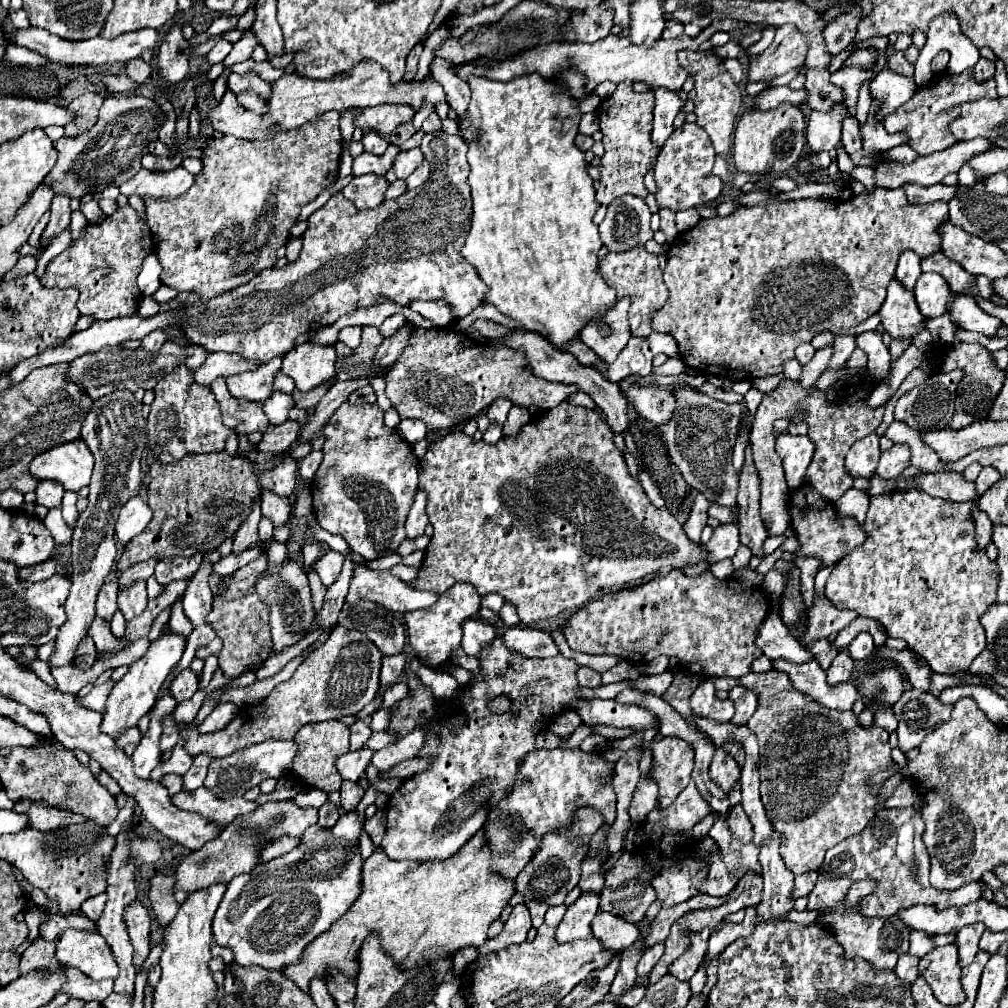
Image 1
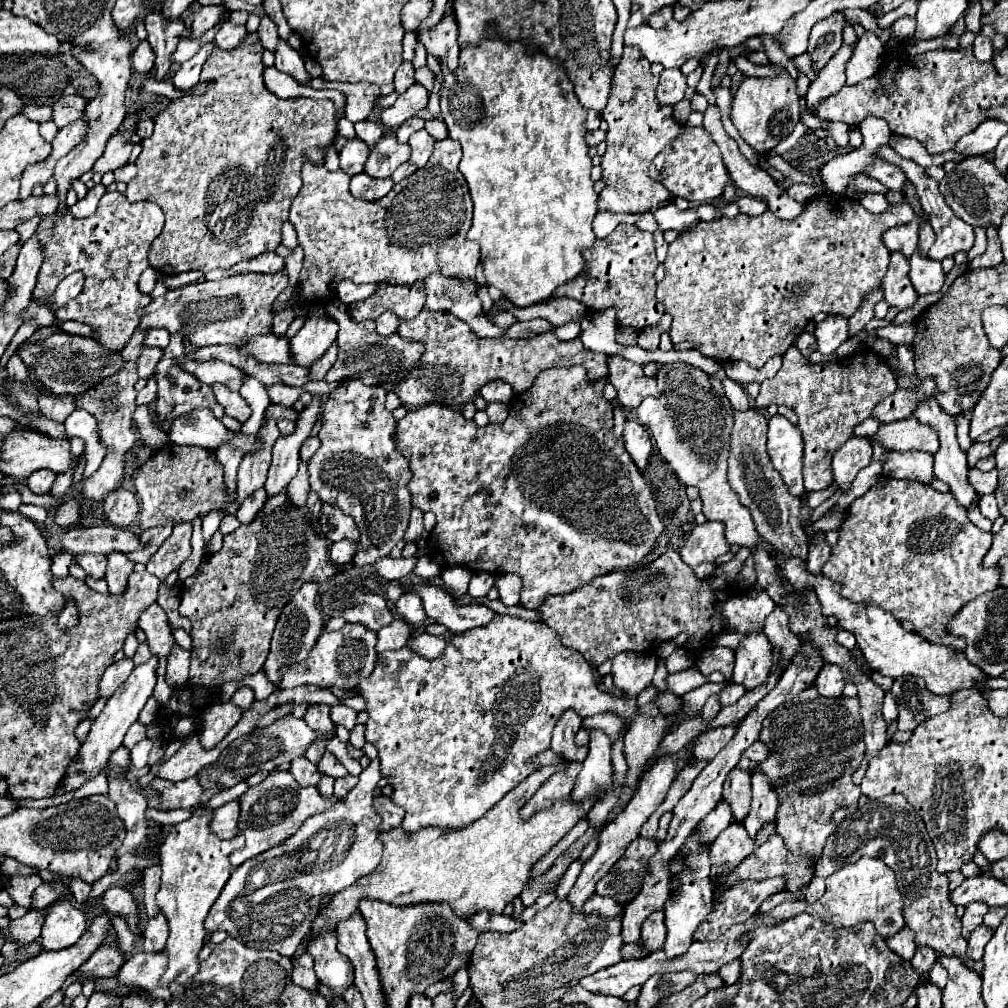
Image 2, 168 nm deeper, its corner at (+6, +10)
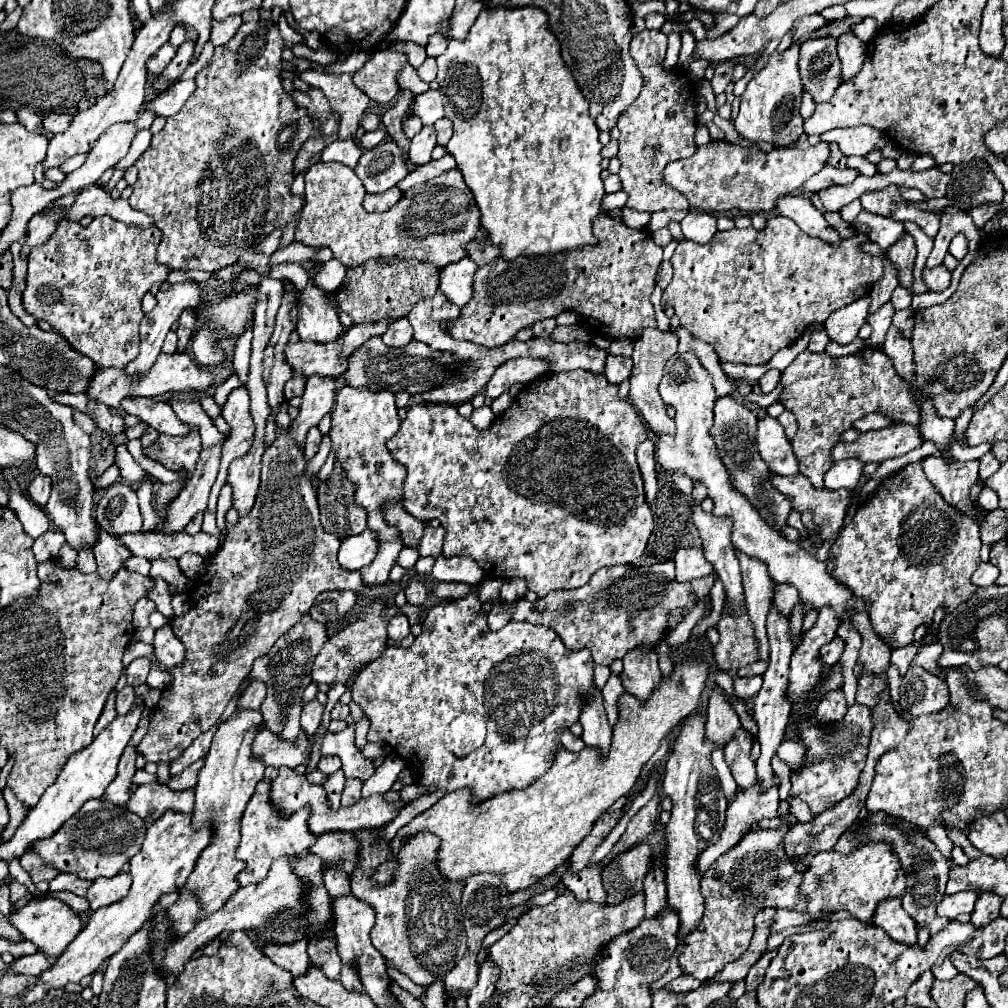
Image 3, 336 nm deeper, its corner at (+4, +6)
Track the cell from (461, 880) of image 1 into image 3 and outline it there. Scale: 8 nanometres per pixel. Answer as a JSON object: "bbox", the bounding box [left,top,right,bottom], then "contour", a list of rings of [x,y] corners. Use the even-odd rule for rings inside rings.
{"bbox":[372,654,710,894],"contour":[[[694,654],[688,662],[674,666],[672,676],[662,680],[648,702],[640,704],[636,696],[622,694],[620,720],[614,726],[612,746],[606,758],[600,758],[600,752],[588,746],[582,752],[568,752],[566,748],[560,748],[552,768],[524,790],[496,794],[476,806],[468,804],[468,790],[446,794],[440,802],[436,802],[436,806],[418,814],[412,822],[400,828],[400,832],[396,832],[390,842],[392,854],[372,874],[372,882],[392,882],[398,866],[398,852],[402,850],[404,840],[408,836],[416,836],[418,832],[430,832],[440,838],[436,868],[442,878],[450,882],[464,884],[468,878],[488,872],[498,874],[510,894],[528,890],[530,886],[542,882],[558,864],[570,858],[572,850],[590,834],[592,822],[634,788],[640,770],[658,750],[660,740],[698,706],[708,672],[710,666],[702,660],[702,656]]]}

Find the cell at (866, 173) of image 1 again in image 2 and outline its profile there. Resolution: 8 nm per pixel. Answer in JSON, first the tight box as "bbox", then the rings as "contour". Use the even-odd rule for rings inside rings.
{"bbox":[860,194,890,212],"contour":[[[866,194],[860,198],[860,204],[868,210],[868,212],[886,212],[890,208],[886,196],[880,194]]]}

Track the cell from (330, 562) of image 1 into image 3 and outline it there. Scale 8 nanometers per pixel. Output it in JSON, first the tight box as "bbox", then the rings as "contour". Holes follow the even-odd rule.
{"bbox":[338,530,378,570],"contour":[[[364,530],[358,536],[350,536],[340,544],[338,562],[346,570],[360,570],[362,566],[370,564],[378,548],[378,540],[372,530]]]}

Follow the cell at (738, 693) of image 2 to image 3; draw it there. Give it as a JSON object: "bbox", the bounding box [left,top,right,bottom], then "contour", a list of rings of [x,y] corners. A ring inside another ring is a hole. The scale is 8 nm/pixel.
{"bbox":[734,676,762,702],"contour":[[[762,676],[736,678],[736,680],[734,680],[734,694],[736,694],[740,700],[748,702],[748,700],[752,700],[752,698],[758,694],[760,682],[762,682]]]}

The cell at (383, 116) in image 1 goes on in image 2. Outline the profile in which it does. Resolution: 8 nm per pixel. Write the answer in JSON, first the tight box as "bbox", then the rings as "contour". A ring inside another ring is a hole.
{"bbox":[380,84,428,126],"contour":[[[414,84],[410,86],[410,90],[402,96],[398,96],[396,104],[386,108],[380,114],[380,122],[386,126],[400,126],[404,124],[408,118],[412,118],[416,112],[424,110],[428,106],[428,90],[422,84]]]}

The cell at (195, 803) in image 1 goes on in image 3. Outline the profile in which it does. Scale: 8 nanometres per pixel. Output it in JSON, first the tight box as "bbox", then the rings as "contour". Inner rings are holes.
{"bbox":[126,782,194,824],"contour":[[[152,782],[152,784],[138,786],[138,790],[130,796],[126,808],[138,814],[140,818],[144,818],[144,822],[152,824],[168,810],[190,814],[194,808],[194,794],[192,790],[176,792],[164,784]]]}

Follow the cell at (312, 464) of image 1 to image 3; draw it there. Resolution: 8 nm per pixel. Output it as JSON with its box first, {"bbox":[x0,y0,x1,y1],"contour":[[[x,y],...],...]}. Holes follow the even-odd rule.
{"bbox":[304,426,322,460],"contour":[[[314,426],[314,428],[308,432],[306,444],[304,444],[304,458],[306,458],[306,460],[312,460],[312,458],[316,456],[318,446],[320,446],[320,440],[322,440],[322,434],[320,434],[320,430]]]}

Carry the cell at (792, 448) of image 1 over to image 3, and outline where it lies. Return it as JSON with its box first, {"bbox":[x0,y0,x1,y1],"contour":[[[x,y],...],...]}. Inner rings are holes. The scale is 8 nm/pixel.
{"bbox":[756,416,800,476],"contour":[[[764,416],[758,422],[756,444],[758,444],[762,460],[768,464],[768,468],[774,474],[796,476],[800,472],[798,458],[794,456],[792,444],[784,432],[784,426],[776,418]]]}

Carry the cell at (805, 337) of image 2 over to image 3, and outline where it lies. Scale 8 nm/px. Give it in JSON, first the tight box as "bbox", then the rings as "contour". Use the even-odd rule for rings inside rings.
{"bbox":[808,330,828,352],"contour":[[[822,330],[822,332],[816,332],[816,334],[812,334],[808,348],[810,348],[812,352],[822,352],[822,350],[826,348],[826,344],[828,344],[828,336],[826,336],[826,332]]]}

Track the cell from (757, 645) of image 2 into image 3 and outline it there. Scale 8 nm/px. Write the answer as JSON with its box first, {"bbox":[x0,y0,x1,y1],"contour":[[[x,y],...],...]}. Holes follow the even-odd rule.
{"bbox":[736,550,774,662],"contour":[[[736,550],[736,558],[740,560],[740,568],[742,568],[742,582],[744,582],[744,596],[746,596],[746,610],[750,616],[750,622],[756,630],[756,646],[760,646],[758,650],[758,662],[768,662],[768,634],[766,634],[766,616],[770,610],[770,602],[772,602],[772,594],[774,594],[774,582],[770,580],[770,576],[766,576],[764,572],[764,562],[746,556],[744,552]]]}

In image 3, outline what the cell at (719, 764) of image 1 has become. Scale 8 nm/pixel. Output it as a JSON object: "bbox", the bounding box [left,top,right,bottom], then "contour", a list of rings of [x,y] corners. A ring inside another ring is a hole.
{"bbox":[706,688,740,744],"contour":[[[716,688],[710,696],[708,704],[708,720],[706,720],[706,742],[710,744],[726,744],[736,730],[740,728],[740,718],[722,694],[720,688]]]}

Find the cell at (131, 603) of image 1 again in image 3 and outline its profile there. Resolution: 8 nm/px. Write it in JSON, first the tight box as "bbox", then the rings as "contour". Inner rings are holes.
{"bbox":[94,528,132,578],"contour":[[[98,528],[98,542],[94,546],[94,556],[98,564],[98,574],[102,578],[112,578],[116,570],[124,568],[124,562],[132,554],[128,554],[128,548],[122,546],[112,534]]]}

